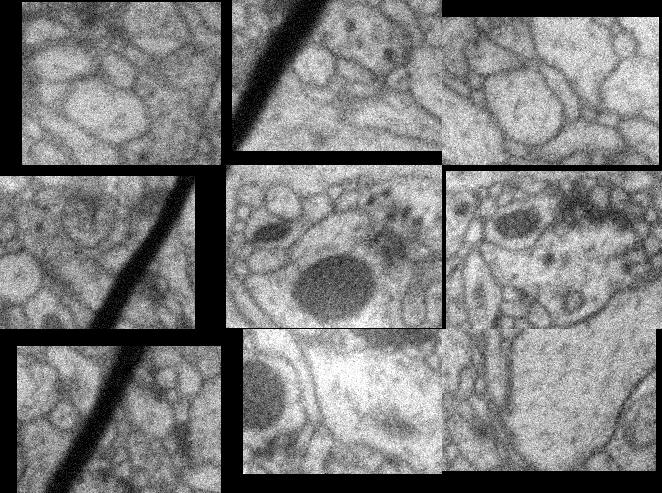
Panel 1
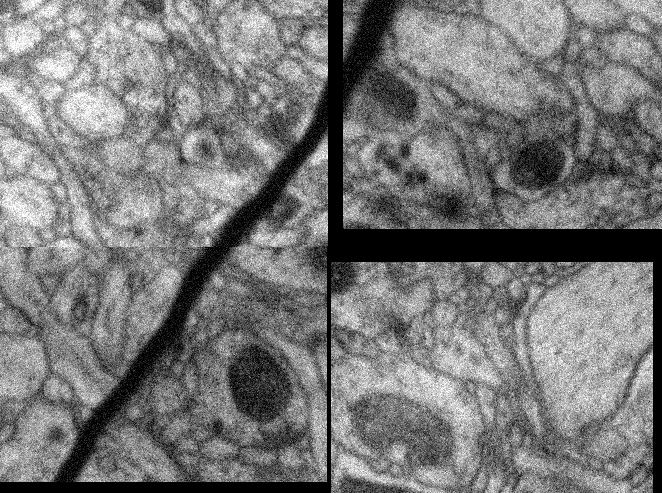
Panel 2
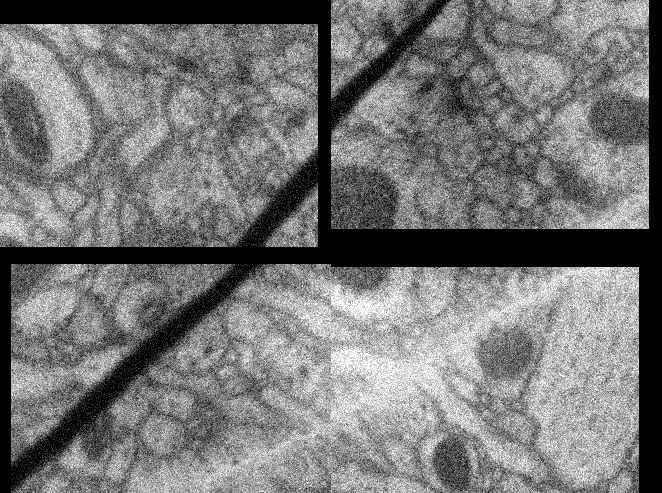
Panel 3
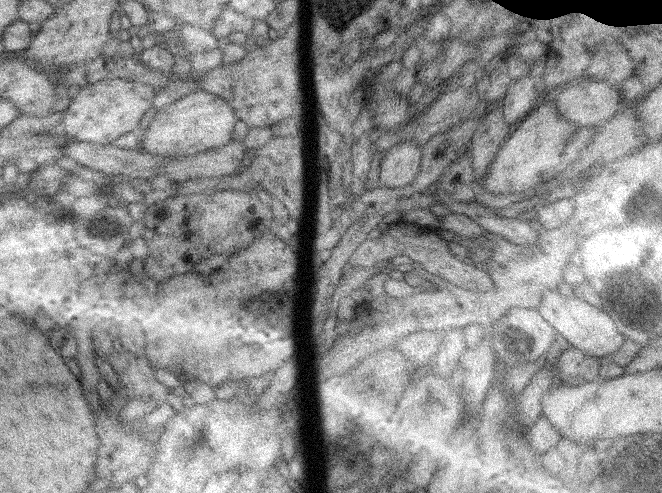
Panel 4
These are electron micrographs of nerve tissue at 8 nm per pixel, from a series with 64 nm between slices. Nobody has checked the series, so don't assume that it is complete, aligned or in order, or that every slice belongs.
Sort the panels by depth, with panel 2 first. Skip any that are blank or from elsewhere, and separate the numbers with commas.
2, 1, 4, 3

